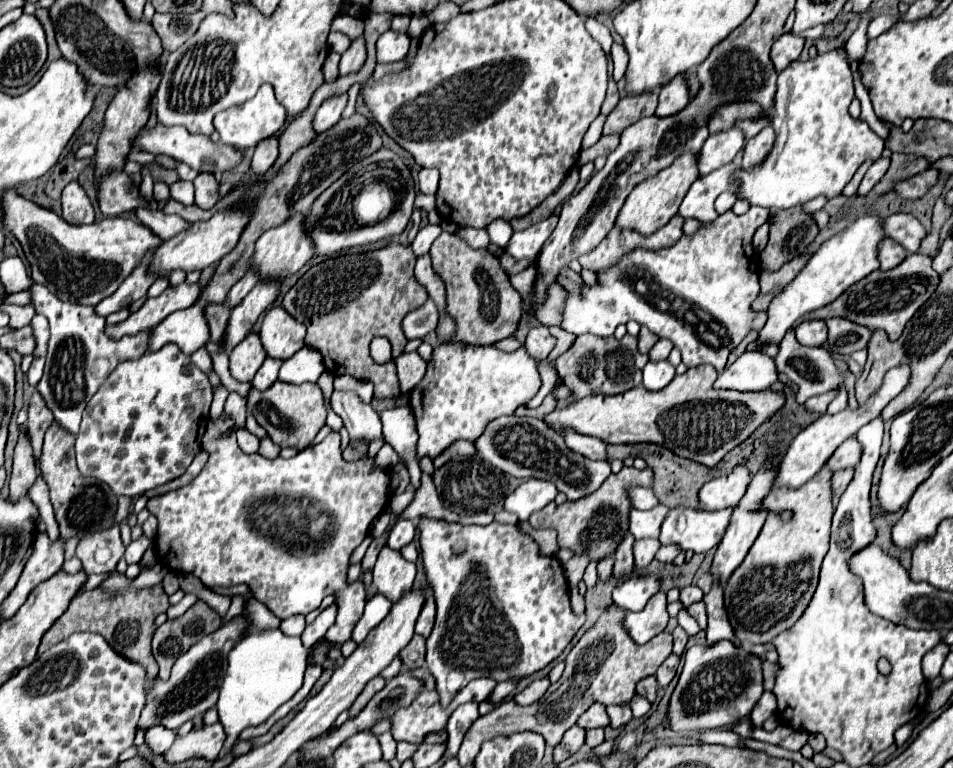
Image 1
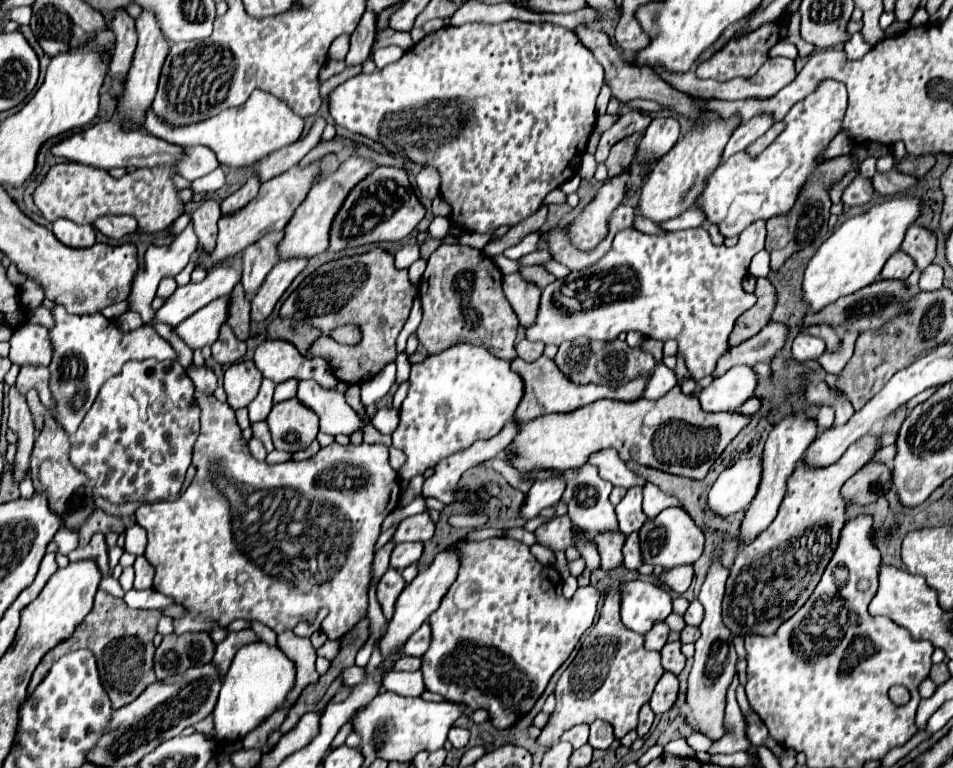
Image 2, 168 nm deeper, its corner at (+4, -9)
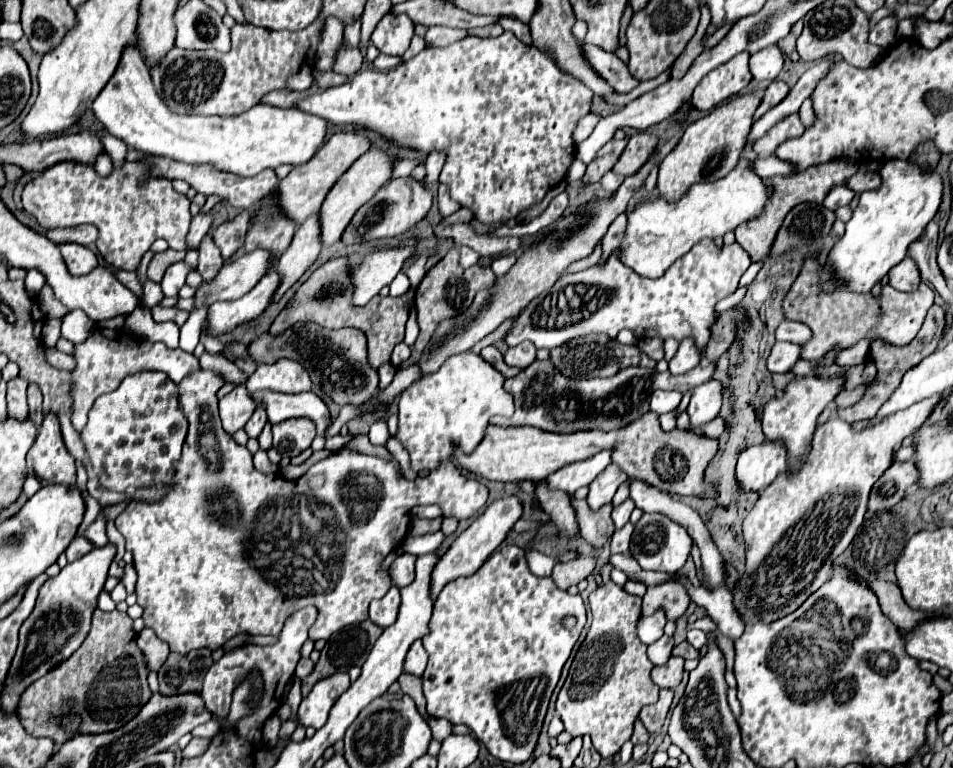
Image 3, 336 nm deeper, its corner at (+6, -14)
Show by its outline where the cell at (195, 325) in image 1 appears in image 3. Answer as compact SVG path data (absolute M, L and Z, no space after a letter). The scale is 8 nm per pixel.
M276 270L268 272L248 294L230 302L214 302L208 312L212 336L220 336L224 332L232 332L238 324L250 322L264 314L280 286L280 274Z

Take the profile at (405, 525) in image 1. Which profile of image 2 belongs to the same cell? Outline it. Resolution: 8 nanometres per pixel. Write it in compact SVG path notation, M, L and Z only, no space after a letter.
M400 543L394 547L392 557L390 557L390 567L402 571L408 565L416 563L422 555L422 543Z

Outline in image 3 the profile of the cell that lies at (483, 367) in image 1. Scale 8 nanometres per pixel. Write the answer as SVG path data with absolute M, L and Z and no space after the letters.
M462 352L458 356L448 358L438 372L430 374L424 380L416 380L412 386L408 386L400 394L400 412L398 412L400 422L398 422L398 436L396 438L410 452L412 468L416 472L424 470L424 468L432 470L440 462L452 460L456 446L460 450L464 450L466 454L470 454L474 450L474 446L478 446L478 442L482 440L482 434L484 434L488 420L492 416L496 416L496 414L508 414L510 416L514 412L512 396L502 388L502 384L504 384L502 374L498 374L484 358L480 358L480 354Z

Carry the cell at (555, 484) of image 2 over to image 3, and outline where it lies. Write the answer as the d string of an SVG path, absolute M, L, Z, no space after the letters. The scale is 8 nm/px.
M602 450L586 460L562 466L560 470L548 476L548 488L574 494L578 488L588 486L610 462L612 462L612 450Z

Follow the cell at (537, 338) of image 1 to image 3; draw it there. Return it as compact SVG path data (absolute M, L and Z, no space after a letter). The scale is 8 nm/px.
M522 342L514 348L508 348L508 352L504 354L504 362L508 366L518 366L518 368L528 368L532 362L536 360L536 348L532 342Z

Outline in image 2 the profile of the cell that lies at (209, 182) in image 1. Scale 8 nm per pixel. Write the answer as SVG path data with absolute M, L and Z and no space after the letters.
M204 199L200 207L192 213L192 225L200 239L200 245L206 245L208 251L216 245L216 223L220 219L220 203L214 199Z

